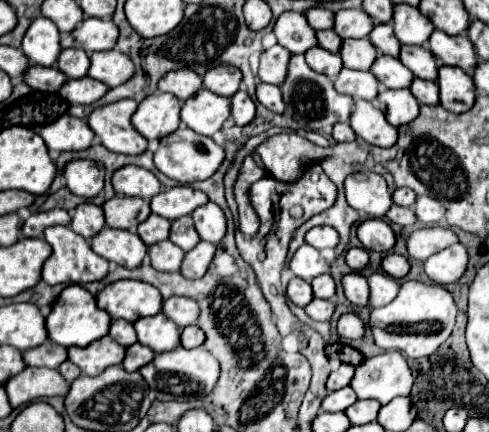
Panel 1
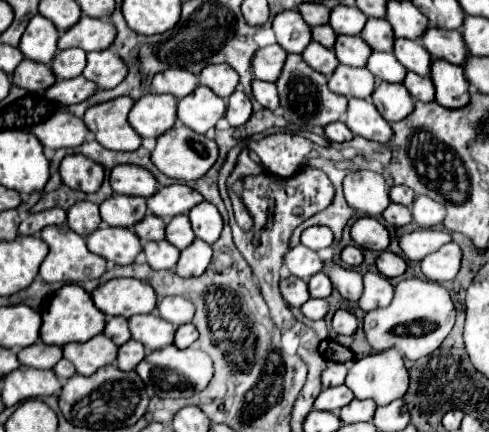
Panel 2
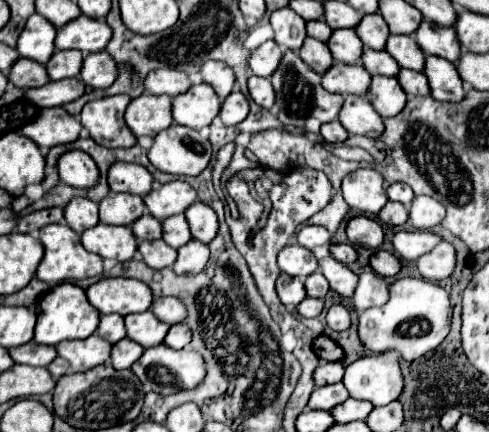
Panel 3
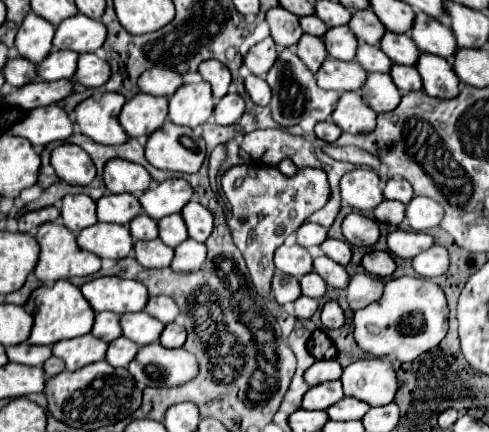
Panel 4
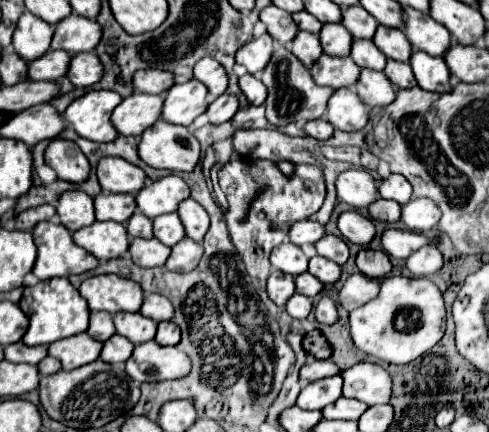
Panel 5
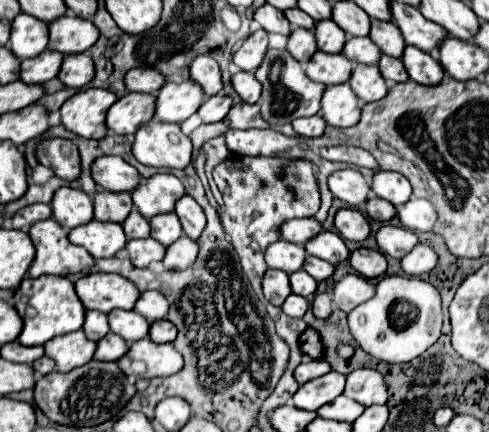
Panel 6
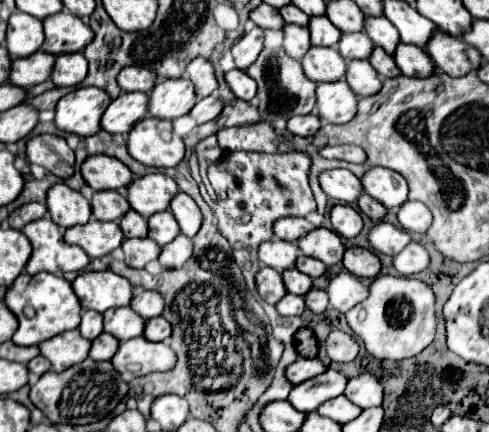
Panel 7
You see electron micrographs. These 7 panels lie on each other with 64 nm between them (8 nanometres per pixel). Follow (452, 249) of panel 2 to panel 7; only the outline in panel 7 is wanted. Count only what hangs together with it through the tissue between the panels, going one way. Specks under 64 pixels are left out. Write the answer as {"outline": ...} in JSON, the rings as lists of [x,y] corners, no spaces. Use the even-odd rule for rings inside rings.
{"outline":[[[410,242],[402,252],[392,256],[392,266],[402,276],[412,276],[428,266],[428,252],[424,246]]]}

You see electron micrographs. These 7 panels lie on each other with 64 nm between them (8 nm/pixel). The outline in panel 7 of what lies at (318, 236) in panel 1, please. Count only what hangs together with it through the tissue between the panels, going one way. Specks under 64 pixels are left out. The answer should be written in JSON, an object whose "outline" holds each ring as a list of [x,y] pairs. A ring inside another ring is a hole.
{"outline":[[[286,216],[286,218],[278,218],[274,222],[274,236],[288,240],[288,242],[296,242],[298,236],[308,234],[314,228],[314,224],[310,224],[306,218],[296,218],[296,216]]]}

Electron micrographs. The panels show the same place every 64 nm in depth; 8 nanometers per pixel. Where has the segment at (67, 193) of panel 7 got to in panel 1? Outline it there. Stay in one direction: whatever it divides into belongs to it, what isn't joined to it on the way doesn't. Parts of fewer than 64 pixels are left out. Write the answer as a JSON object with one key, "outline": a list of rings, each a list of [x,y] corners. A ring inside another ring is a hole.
{"outline":[[[86,202],[86,204],[80,204],[76,210],[74,210],[74,216],[72,216],[72,222],[70,222],[70,228],[84,236],[86,240],[90,240],[94,234],[98,234],[102,228],[104,228],[106,220],[104,220],[104,212],[100,206],[92,204],[92,202]]]}

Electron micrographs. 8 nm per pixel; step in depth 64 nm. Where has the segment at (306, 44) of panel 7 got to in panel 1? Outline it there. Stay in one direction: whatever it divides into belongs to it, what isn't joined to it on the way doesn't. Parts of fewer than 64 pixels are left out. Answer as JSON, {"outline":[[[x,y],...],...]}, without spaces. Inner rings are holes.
{"outline":[[[314,46],[306,52],[306,62],[310,64],[310,68],[314,68],[320,74],[326,74],[328,78],[336,78],[340,68],[342,68],[342,60],[338,54],[332,54],[320,46]]]}

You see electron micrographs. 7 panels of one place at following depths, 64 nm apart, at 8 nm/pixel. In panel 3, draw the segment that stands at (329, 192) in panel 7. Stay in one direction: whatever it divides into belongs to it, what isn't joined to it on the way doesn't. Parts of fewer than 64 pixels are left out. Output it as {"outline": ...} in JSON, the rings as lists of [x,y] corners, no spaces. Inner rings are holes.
{"outline":[[[372,168],[354,170],[342,180],[344,200],[350,208],[358,212],[376,214],[388,202],[388,196],[382,184],[384,180],[376,170]]]}

